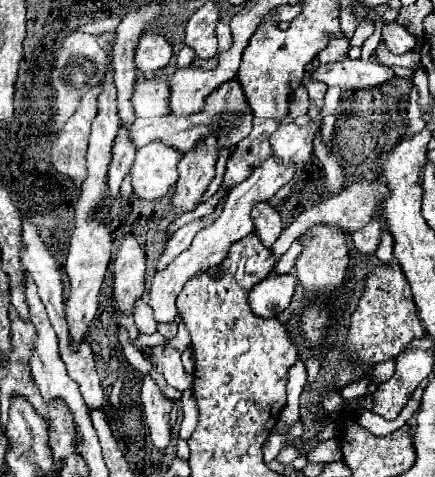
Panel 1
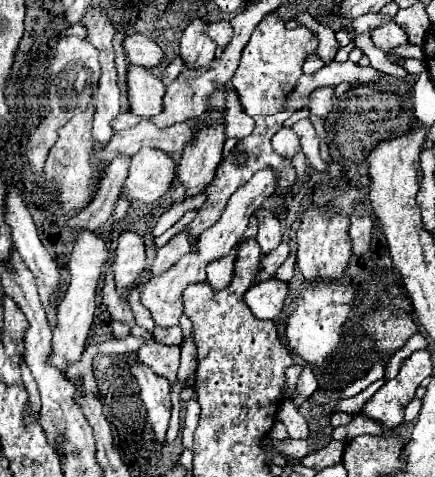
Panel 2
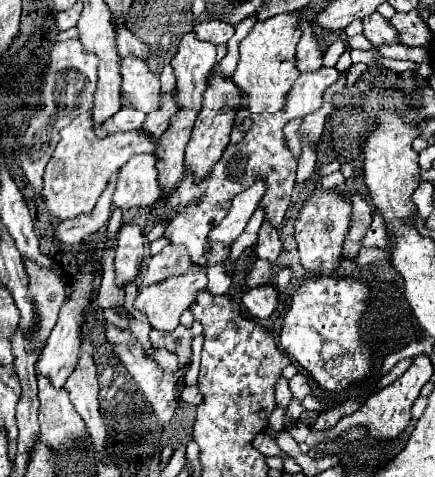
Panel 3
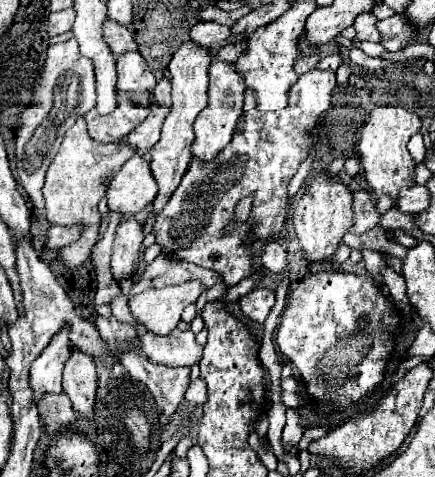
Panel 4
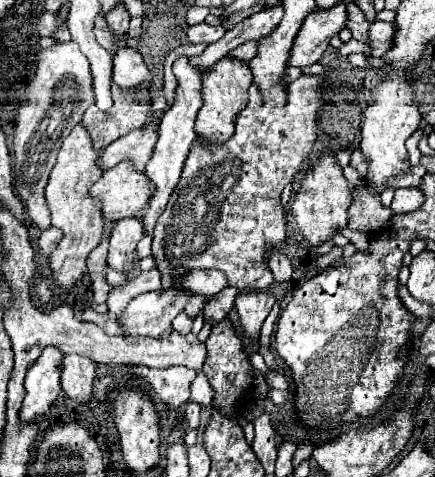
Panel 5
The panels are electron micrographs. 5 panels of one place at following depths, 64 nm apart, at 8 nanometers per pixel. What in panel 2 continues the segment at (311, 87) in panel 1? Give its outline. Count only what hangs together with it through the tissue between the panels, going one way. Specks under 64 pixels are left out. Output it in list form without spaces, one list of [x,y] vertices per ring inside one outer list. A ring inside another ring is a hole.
[[[320,88],[312,94],[312,102],[310,102],[310,116],[318,116],[318,118],[326,118],[334,106],[332,96],[334,96],[334,88]]]

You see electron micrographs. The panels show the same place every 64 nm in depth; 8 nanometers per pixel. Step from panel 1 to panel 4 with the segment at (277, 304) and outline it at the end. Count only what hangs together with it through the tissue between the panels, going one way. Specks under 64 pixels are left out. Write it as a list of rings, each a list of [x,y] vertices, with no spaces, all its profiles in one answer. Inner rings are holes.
[[[254,288],[250,294],[242,296],[238,302],[244,316],[248,316],[252,322],[262,324],[270,314],[270,308],[274,306],[274,292],[266,288]]]

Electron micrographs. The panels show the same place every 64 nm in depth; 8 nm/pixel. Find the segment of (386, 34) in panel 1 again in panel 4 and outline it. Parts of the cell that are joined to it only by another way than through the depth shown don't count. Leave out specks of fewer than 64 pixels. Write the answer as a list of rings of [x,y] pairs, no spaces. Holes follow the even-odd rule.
[[[364,12],[364,16],[356,16],[354,20],[356,38],[368,42],[380,42],[380,34],[376,30],[376,16],[372,12]]]

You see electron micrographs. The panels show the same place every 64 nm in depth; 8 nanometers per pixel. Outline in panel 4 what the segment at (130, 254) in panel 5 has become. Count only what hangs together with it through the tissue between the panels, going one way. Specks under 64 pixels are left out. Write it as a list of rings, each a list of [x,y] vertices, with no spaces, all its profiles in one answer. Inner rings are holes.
[[[122,220],[116,228],[116,238],[112,246],[112,274],[114,278],[128,278],[134,272],[134,264],[140,258],[140,246],[144,240],[144,228],[134,220]]]

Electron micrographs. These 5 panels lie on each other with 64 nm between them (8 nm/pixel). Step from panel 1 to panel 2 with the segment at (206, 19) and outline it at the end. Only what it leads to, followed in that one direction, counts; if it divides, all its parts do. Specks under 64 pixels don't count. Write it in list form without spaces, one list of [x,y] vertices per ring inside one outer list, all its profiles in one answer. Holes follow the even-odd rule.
[[[194,18],[180,38],[180,58],[186,64],[184,70],[196,70],[214,60],[216,42],[206,36],[206,24],[208,22]]]

